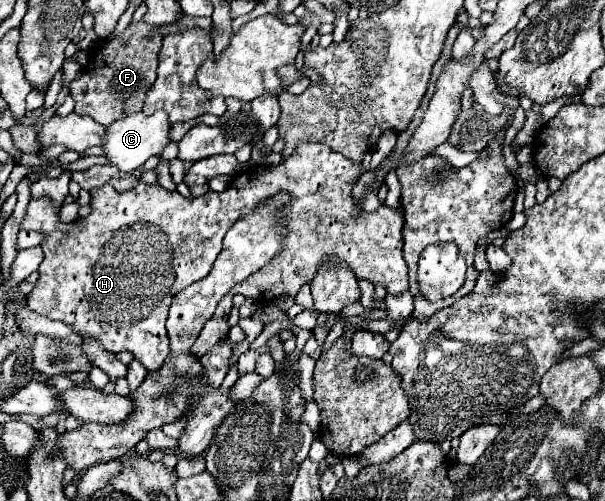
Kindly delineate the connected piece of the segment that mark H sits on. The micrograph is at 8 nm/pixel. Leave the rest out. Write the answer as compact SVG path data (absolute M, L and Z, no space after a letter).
M304 143L298 145L294 153L280 165L258 165L238 173L234 181L228 185L228 189L222 193L208 191L202 197L182 197L178 191L166 191L158 183L148 185L142 181L130 191L118 193L110 183L106 183L102 189L90 191L92 213L88 217L78 217L72 223L60 221L60 209L54 205L50 197L30 199L20 229L36 231L44 237L40 245L44 251L44 261L38 269L40 277L34 285L34 291L26 297L26 305L44 317L64 321L78 335L92 335L100 339L110 353L130 351L134 359L138 359L148 371L156 371L168 357L168 337L164 323L168 317L172 297L188 285L192 285L194 281L206 277L212 269L214 259L222 251L222 239L230 225L244 213L250 213L256 203L268 199L272 193L278 191L288 191L294 197L294 202L284 208L286 218L290 217L288 249L284 249L284 253L280 253L276 261L264 265L262 273L254 273L246 281L232 287L232 291L218 303L212 319L200 331L198 341L192 347L194 355L202 357L228 335L228 315L232 311L232 297L236 293L242 293L244 297L256 297L262 303L268 303L280 295L296 297L300 287L312 281L316 265L320 265L324 257L336 257L340 261L346 261L354 269L358 279L368 279L374 285L384 283L384 275L390 275L390 283L394 289L386 287L386 291L404 293L408 289L408 265L402 255L402 213L384 203L374 213L356 207L352 203L350 191L360 173L362 165L352 163L350 159L328 149L326 145Z

